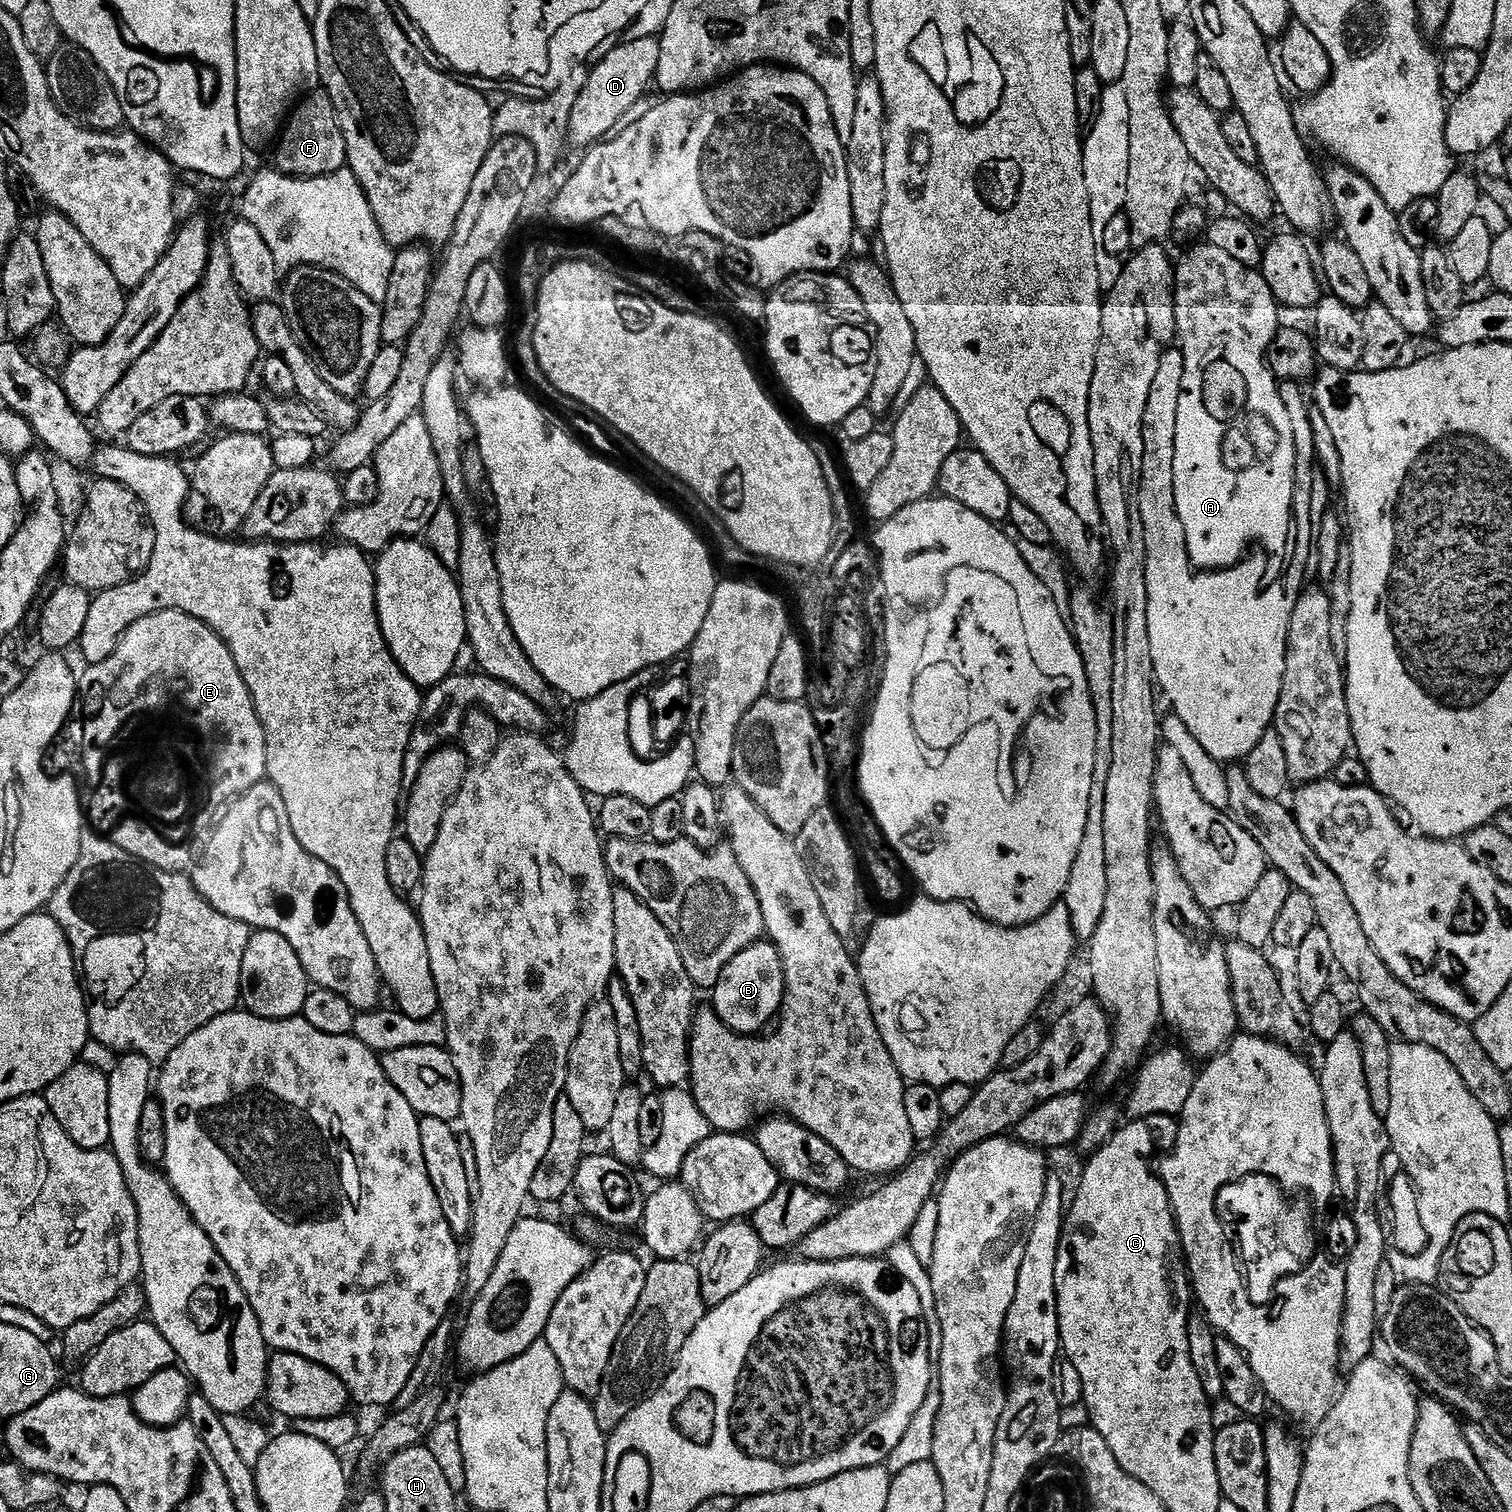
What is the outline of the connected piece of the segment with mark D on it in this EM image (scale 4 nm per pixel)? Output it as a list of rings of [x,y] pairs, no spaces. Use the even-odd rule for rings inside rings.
[[[656,36],[629,38],[625,44],[611,48],[603,53],[605,56],[596,65],[591,65],[588,81],[574,102],[574,110],[570,110],[568,139],[573,145],[576,143],[580,150],[587,150],[611,137],[621,127],[620,119],[643,98],[658,70],[660,42]]]

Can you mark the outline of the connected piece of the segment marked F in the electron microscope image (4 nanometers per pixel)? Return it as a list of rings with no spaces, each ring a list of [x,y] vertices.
[[[323,90],[310,92],[297,103],[278,137],[275,148],[275,171],[282,172],[285,176],[307,178],[329,176],[335,172],[345,171],[348,163],[346,138],[340,129],[340,119],[334,102],[327,92]]]

